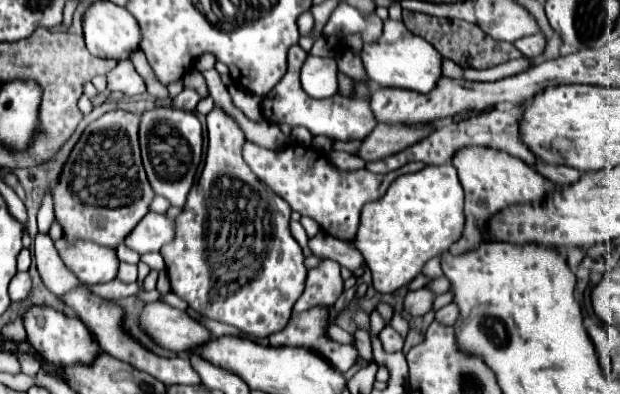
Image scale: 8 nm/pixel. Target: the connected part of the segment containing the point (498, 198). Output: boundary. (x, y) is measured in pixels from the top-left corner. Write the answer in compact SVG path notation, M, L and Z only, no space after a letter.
M465 147L459 149L457 155L453 155L451 165L457 169L459 181L465 189L465 229L457 243L449 247L453 255L459 255L463 251L473 249L479 241L487 239L487 221L497 211L515 205L515 203L537 203L543 201L553 189L557 189L555 183L545 181L537 171L533 171L531 165L521 161L519 157L513 157L509 153L489 149L489 147Z

